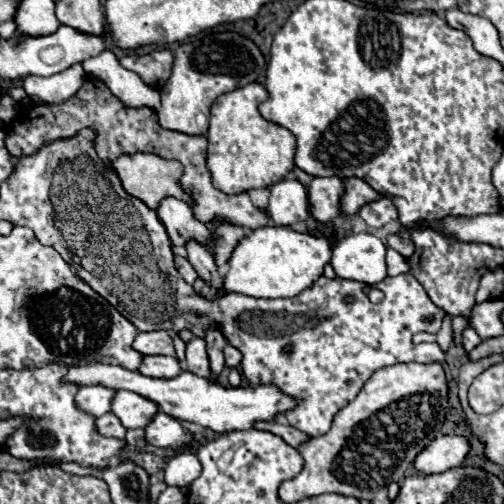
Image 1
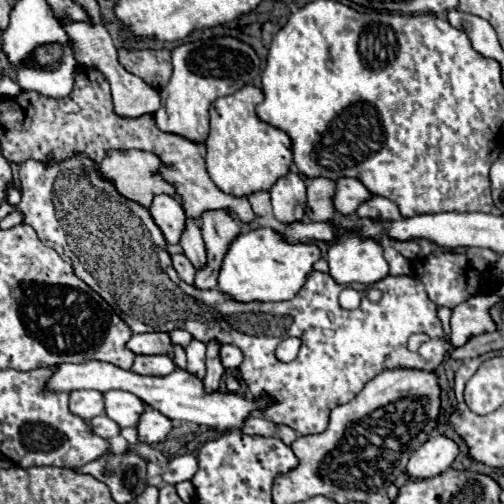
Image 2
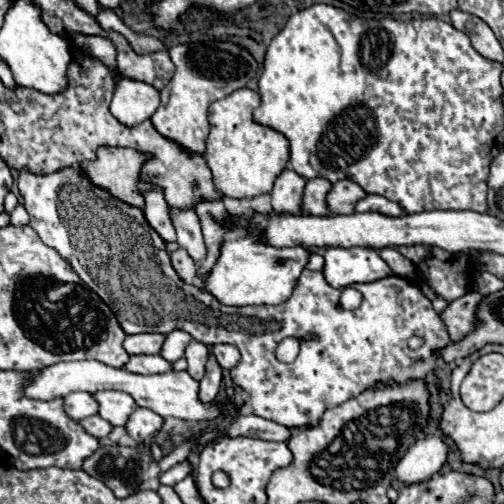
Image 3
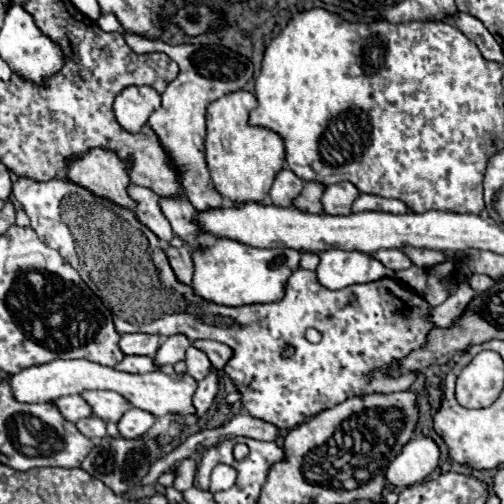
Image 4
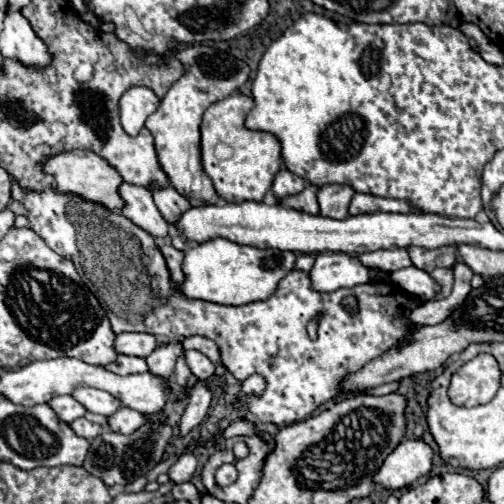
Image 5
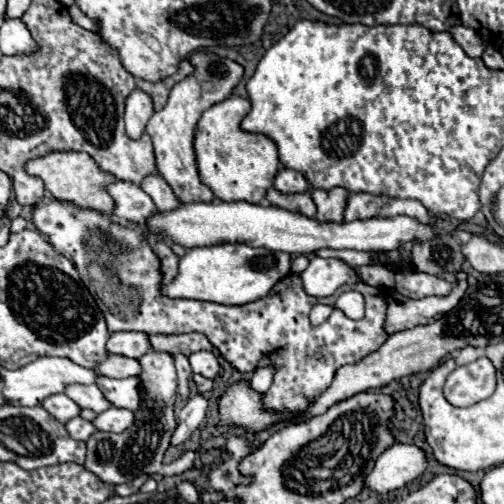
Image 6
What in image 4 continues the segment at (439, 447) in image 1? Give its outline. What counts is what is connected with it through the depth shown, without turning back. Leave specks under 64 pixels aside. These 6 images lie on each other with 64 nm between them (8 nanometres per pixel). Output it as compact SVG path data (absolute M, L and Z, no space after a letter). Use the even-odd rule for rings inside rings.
M416 436L406 446L402 446L400 454L388 464L384 478L396 488L422 482L438 466L438 456L440 450L434 440Z

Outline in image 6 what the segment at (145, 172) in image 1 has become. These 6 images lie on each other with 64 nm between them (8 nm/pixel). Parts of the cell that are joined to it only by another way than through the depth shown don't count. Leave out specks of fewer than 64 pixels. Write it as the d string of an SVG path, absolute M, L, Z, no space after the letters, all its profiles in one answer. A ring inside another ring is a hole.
M50 152L46 158L42 156L42 158L28 160L24 170L30 176L40 178L44 182L46 192L54 200L70 202L84 210L96 210L96 212L106 212L106 214L112 212L112 198L104 192L104 184L110 184L116 178L108 176L106 172L100 172L96 168L96 162L84 152Z

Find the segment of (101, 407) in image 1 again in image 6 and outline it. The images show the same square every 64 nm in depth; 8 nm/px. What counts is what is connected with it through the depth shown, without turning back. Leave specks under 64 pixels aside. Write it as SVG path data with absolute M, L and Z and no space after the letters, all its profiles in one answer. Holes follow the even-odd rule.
M52 394L52 396L44 398L42 408L62 424L66 424L68 420L72 420L80 414L80 406L76 402L72 402L66 394Z

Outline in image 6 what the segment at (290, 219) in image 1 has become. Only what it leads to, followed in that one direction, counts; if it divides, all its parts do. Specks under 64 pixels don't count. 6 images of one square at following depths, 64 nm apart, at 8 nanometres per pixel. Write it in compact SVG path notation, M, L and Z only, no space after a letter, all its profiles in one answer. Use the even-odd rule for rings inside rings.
M282 168L278 174L276 174L276 180L274 180L274 188L284 192L284 194L294 194L294 192L306 192L310 188L308 180L296 172L296 170L288 170L288 168Z

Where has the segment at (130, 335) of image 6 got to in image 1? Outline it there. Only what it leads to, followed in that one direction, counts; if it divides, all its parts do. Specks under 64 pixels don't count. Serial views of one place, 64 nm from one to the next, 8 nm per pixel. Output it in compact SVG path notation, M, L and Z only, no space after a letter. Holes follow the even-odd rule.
M156 330L156 332L140 332L134 338L134 350L138 350L140 354L166 354L166 356L174 356L174 344L172 338L166 330Z

